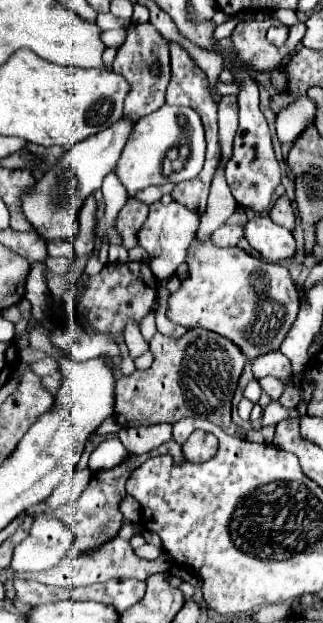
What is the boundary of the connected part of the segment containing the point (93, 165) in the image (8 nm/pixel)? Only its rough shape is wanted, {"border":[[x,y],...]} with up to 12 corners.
{"border":[[134,125],[76,143],[22,197],[46,241],[74,241],[84,201]]}

